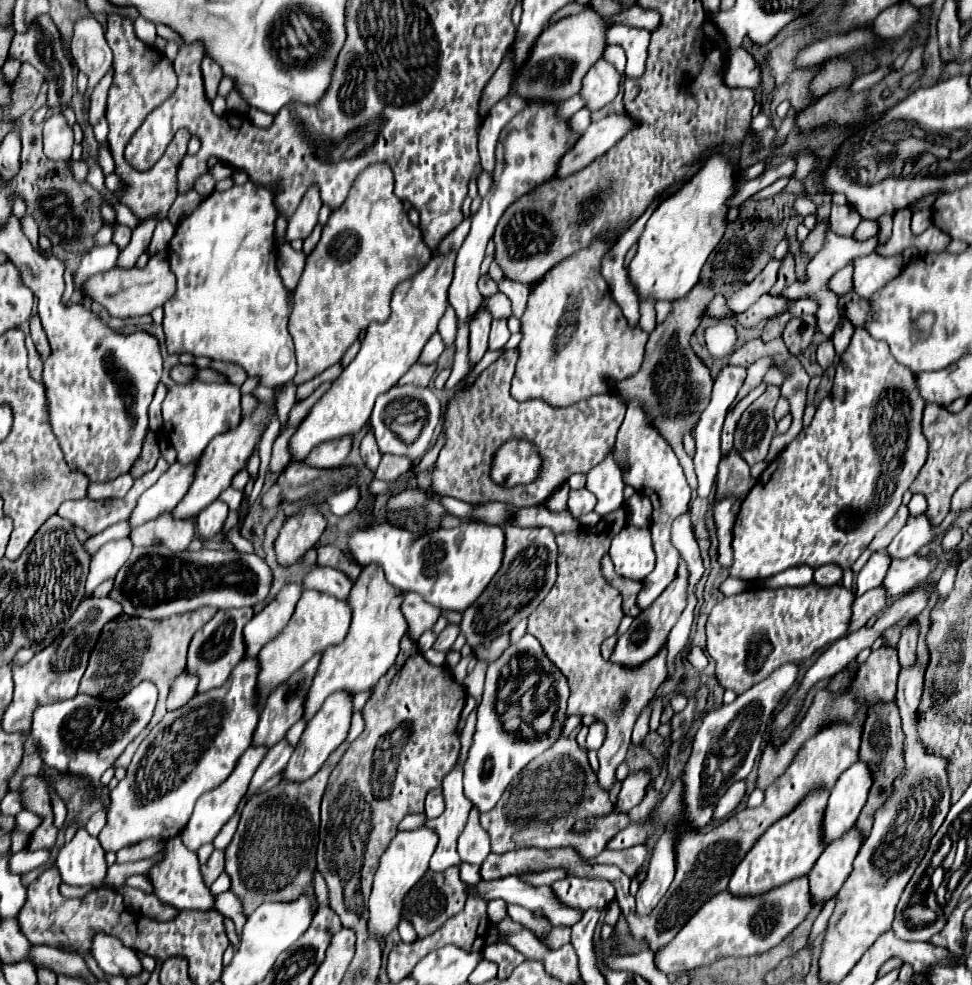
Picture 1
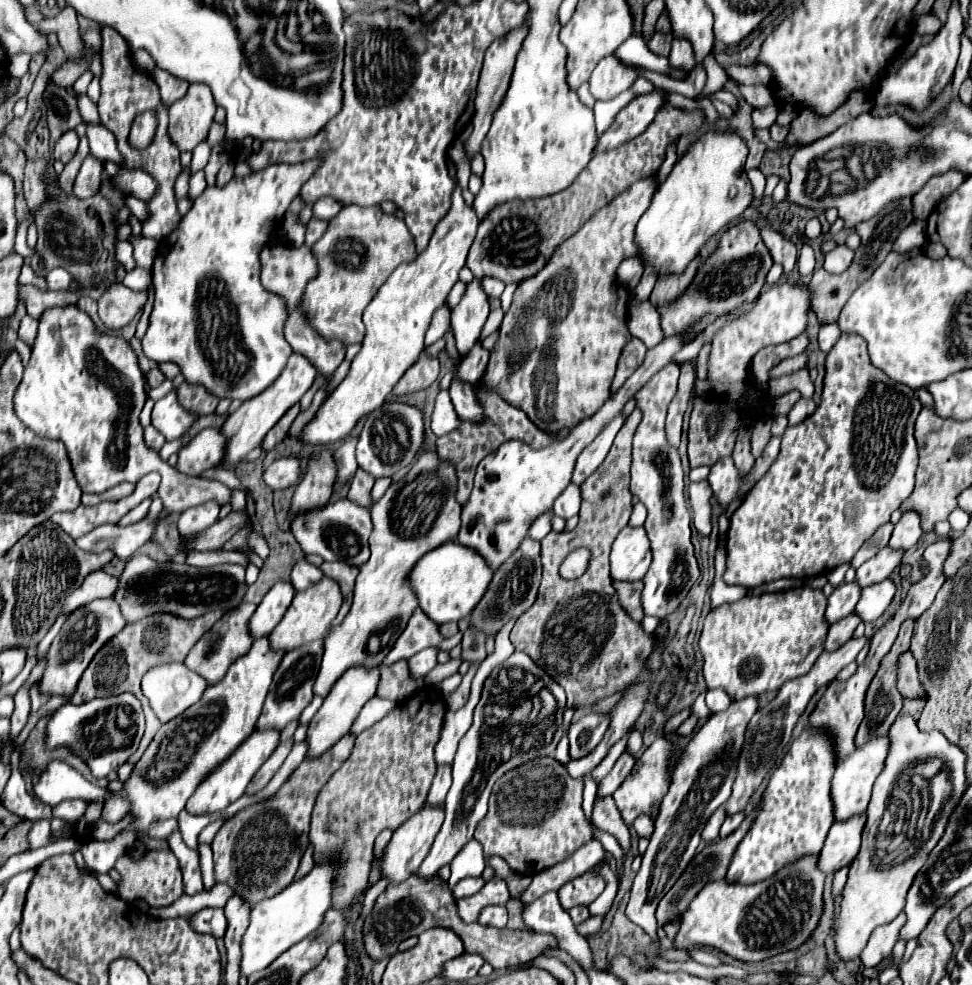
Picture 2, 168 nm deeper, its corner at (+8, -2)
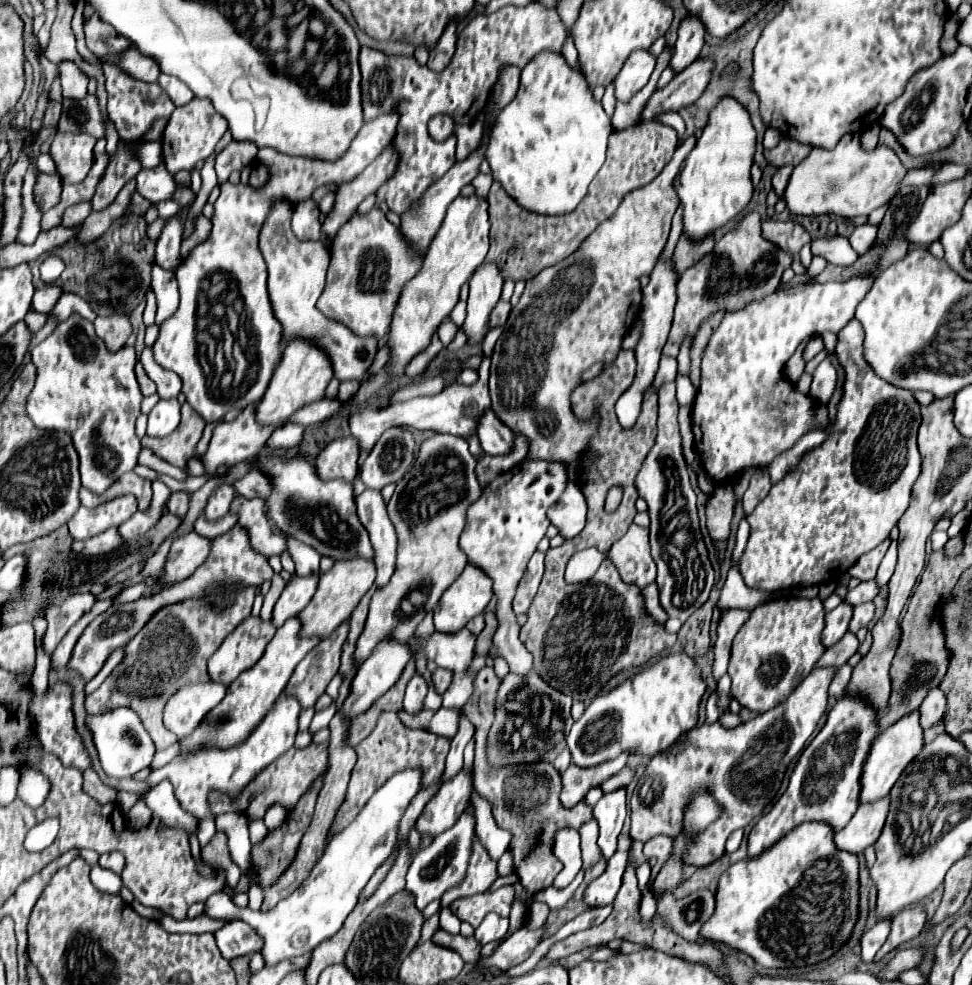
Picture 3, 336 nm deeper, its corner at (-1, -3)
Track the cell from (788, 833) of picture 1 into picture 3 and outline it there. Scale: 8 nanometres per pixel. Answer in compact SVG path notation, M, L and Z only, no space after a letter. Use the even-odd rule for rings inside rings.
M841 698L827 714L827 722L821 732L811 740L811 744L797 760L785 794L765 812L753 826L749 834L749 858L761 856L775 842L787 836L793 828L803 822L819 820L833 826L839 832L859 806L859 776L869 752L869 742L877 736L877 718L873 708L859 698Z

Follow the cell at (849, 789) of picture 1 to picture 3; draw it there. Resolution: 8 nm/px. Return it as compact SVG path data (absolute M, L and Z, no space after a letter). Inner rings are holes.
M911 712L907 716L903 716L899 722L895 722L893 726L889 726L887 730L883 730L871 744L869 754L865 758L865 766L861 772L861 794L859 794L859 802L877 802L877 798L885 798L889 794L889 790L893 788L893 784L899 780L901 772L905 770L905 766L919 756L923 748L923 728L919 726L919 712Z

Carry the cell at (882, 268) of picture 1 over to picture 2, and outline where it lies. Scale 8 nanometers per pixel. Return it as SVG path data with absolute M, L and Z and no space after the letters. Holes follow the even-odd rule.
M838 245L836 249L832 249L828 255L826 255L826 261L824 261L824 269L828 273L842 273L844 269L848 269L848 265L852 263L852 257L854 257L854 251L848 249L846 245Z

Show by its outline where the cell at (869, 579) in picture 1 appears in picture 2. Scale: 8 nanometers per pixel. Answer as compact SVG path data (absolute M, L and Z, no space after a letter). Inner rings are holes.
M856 583L836 587L834 593L828 597L828 607L824 613L828 625L834 625L836 621L842 621L850 613L854 613L854 607L860 599L860 593L862 593L862 589Z

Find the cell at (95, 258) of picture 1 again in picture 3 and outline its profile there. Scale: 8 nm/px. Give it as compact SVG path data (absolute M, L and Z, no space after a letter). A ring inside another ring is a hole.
M47 284L47 286L43 286L43 288L39 288L35 292L35 296L33 296L33 308L37 312L49 312L55 306L55 302L57 302L57 298L61 294L63 294L63 290L61 290L59 284Z

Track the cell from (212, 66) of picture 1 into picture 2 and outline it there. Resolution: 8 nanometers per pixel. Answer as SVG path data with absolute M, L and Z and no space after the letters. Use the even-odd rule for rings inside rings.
M190 85L188 93L170 107L168 137L180 151L192 151L208 137L216 103L206 85Z

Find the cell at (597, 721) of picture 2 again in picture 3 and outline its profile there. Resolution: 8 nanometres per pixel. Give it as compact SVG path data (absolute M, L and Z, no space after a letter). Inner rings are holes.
M683 652L661 658L655 666L645 668L615 690L599 694L585 708L583 716L573 724L567 736L573 764L589 768L619 756L623 750L657 754L669 748L679 734L695 726L699 700L705 694L705 688L707 684L693 658Z

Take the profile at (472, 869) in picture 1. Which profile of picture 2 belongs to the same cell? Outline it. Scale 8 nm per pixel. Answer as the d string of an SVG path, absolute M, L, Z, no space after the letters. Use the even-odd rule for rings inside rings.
M466 877L466 879L462 879L456 887L454 887L454 899L458 901L458 899L462 899L462 897L468 897L468 895L474 895L474 893L478 893L482 887L484 887L484 879L482 877Z

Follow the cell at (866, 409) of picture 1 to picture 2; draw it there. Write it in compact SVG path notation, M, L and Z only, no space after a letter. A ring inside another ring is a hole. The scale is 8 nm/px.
M842 333L826 357L824 393L816 413L800 425L786 429L778 459L730 519L724 581L752 589L782 577L804 579L824 575L842 563L850 563L862 543L880 525L890 521L892 511L914 489L914 473L918 467L914 421L918 413L920 401L916 391L876 369L868 357L866 341L860 335Z

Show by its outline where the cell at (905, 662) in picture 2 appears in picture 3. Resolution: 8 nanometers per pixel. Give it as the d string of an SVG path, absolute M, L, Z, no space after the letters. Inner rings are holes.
M931 688L929 694L925 696L923 704L919 706L921 712L921 726L929 728L931 724L943 720L945 714L945 694L939 688Z

